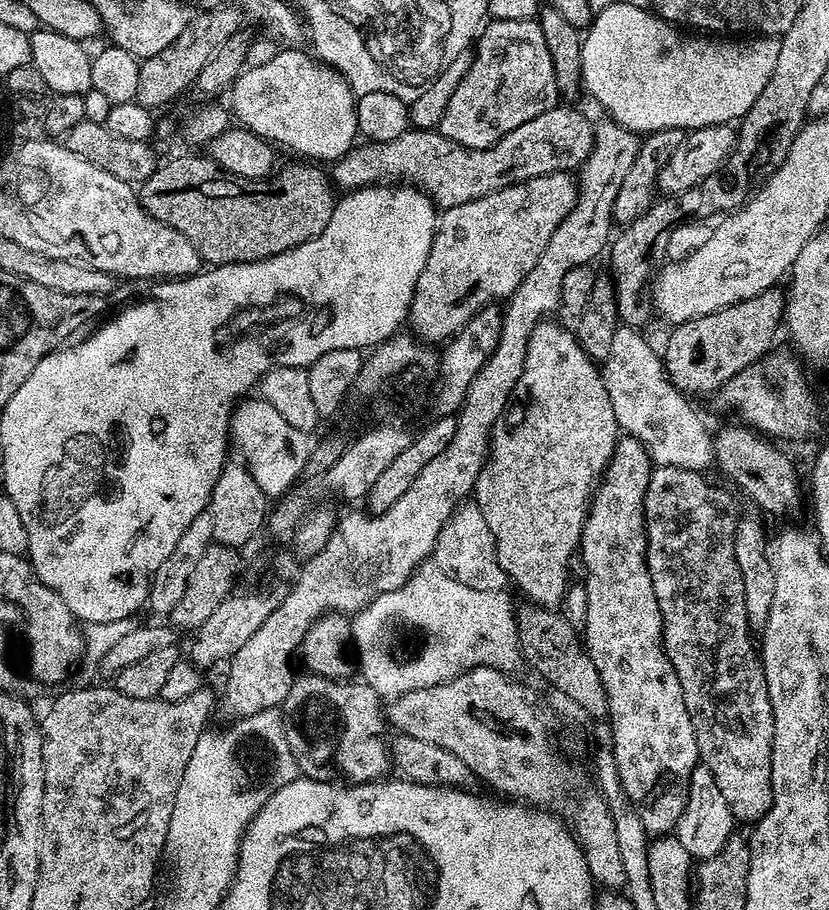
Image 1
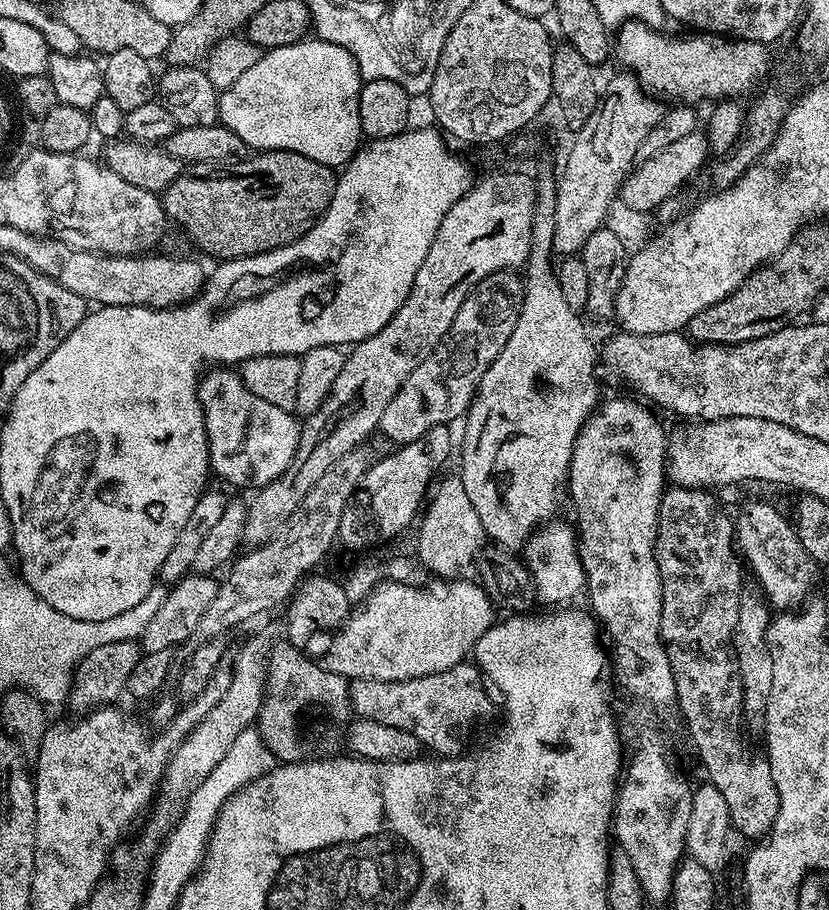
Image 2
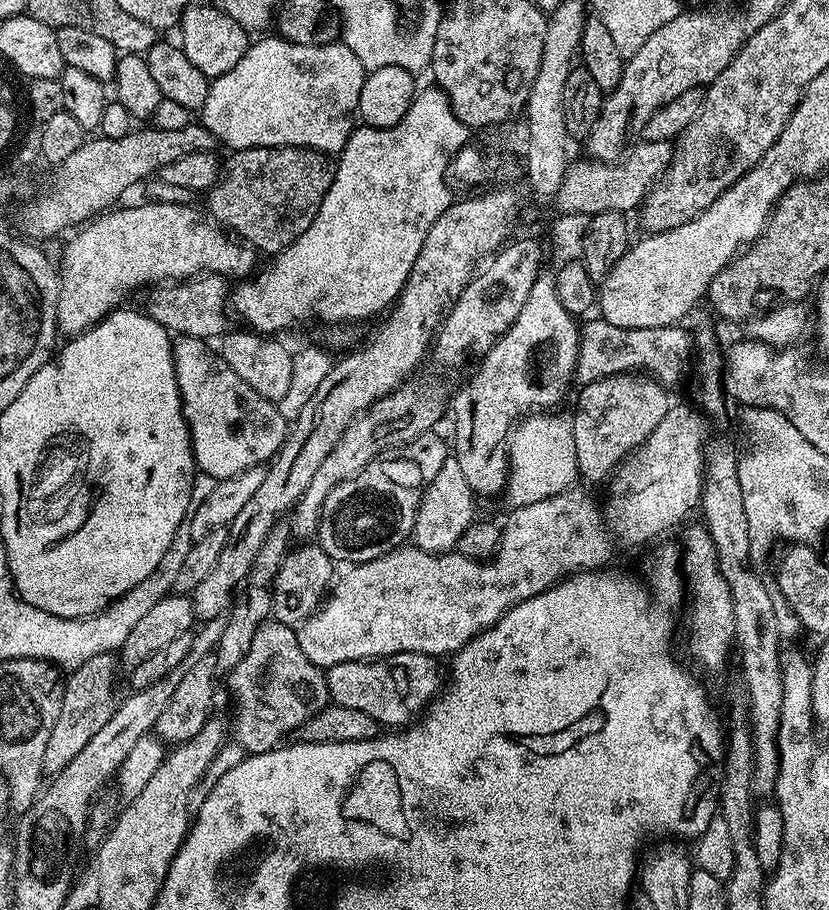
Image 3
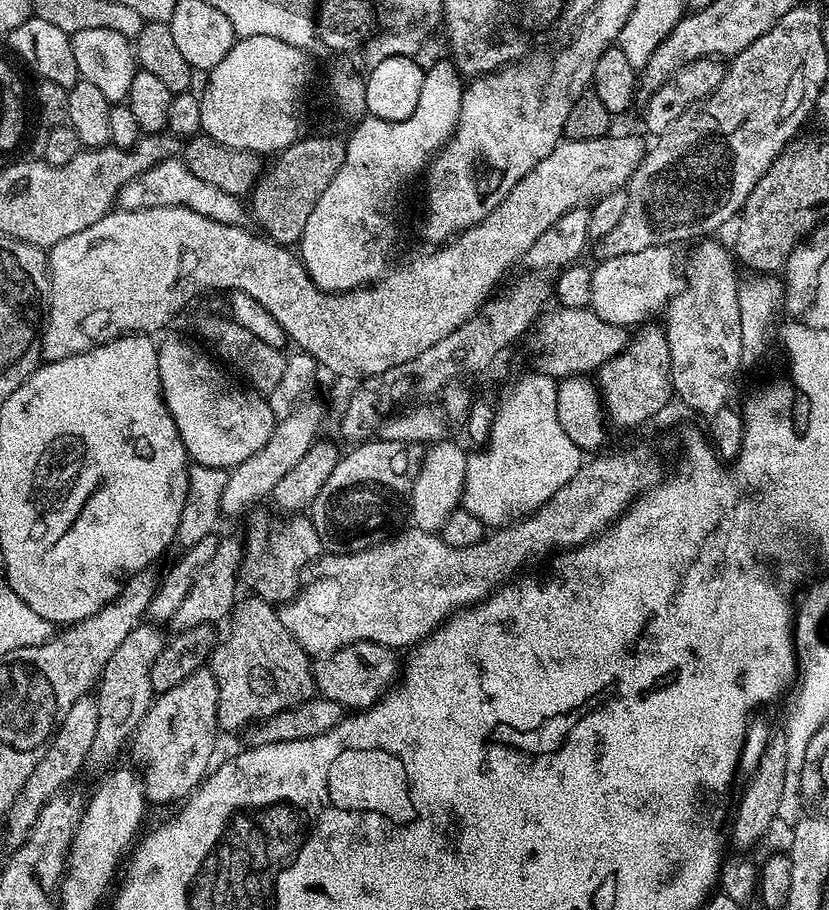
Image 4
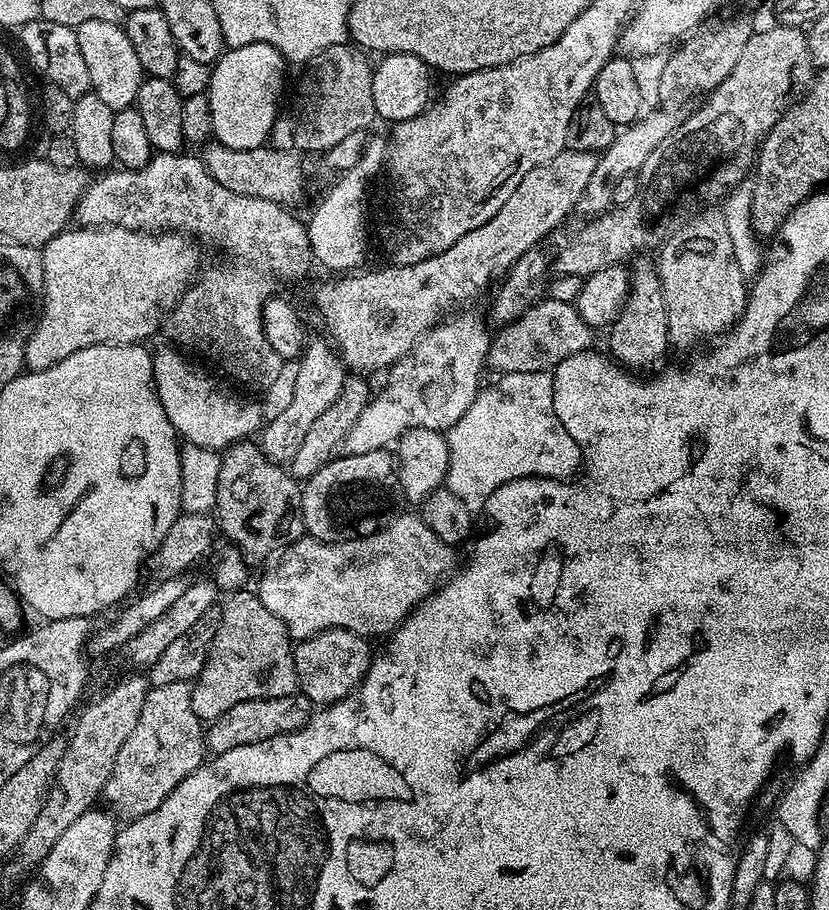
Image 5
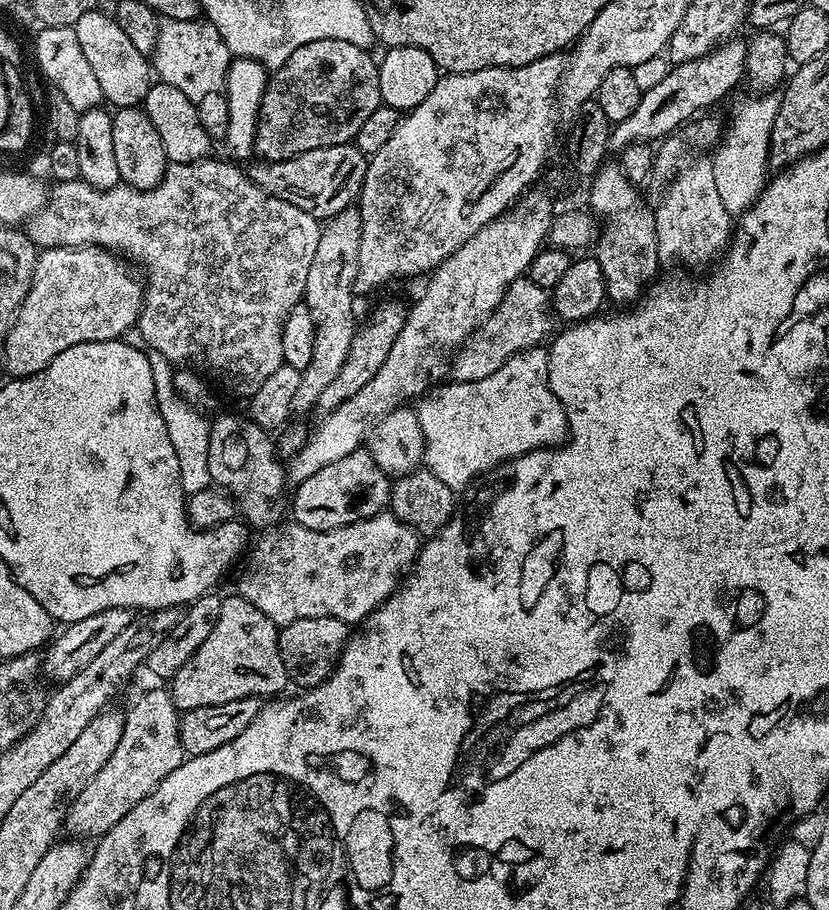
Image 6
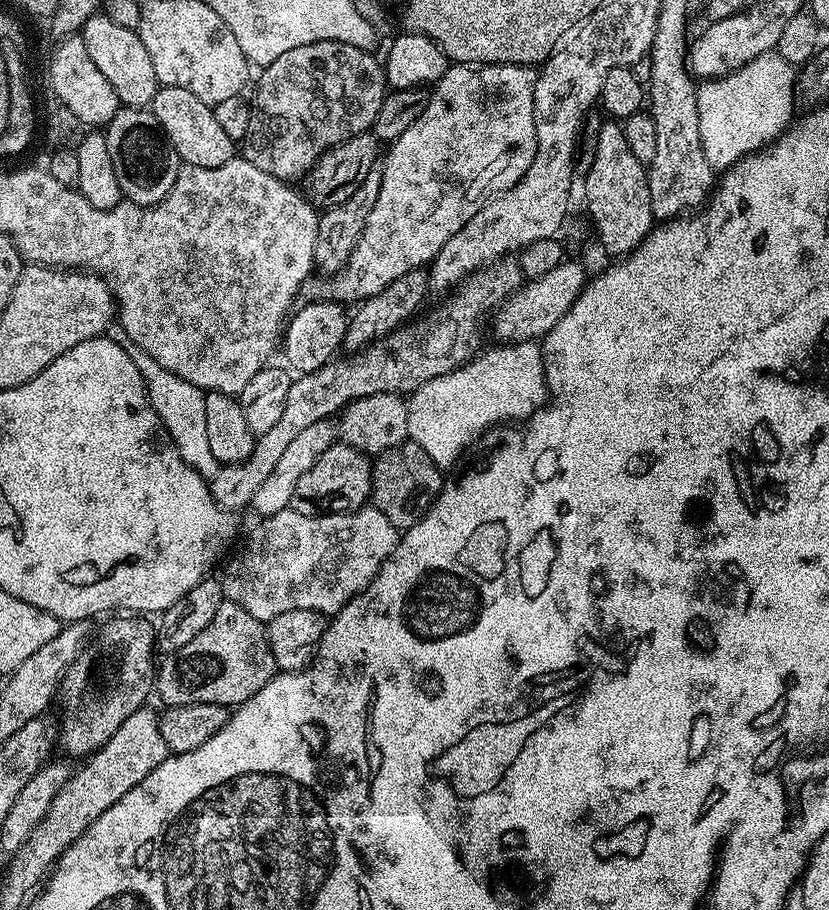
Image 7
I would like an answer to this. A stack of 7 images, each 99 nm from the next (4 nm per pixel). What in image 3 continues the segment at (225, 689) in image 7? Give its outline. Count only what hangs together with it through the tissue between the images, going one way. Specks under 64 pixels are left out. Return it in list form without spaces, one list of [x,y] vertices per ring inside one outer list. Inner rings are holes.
[[[269,619],[268,623],[261,625],[258,632],[254,634],[254,642],[250,642],[250,650],[246,650],[246,656],[242,658],[242,662],[238,662],[238,666],[234,666],[234,670],[227,673],[226,680],[228,680],[228,692],[232,695],[230,736],[248,754],[262,754],[272,748],[281,747],[295,733],[296,729],[301,728],[310,718],[314,718],[314,714],[318,714],[318,710],[322,710],[330,702],[328,698],[328,677],[325,669],[319,668],[316,664],[312,664],[310,658],[306,658],[306,654],[302,654],[302,646],[296,637],[295,627],[287,624],[279,624],[277,620],[273,619]]]

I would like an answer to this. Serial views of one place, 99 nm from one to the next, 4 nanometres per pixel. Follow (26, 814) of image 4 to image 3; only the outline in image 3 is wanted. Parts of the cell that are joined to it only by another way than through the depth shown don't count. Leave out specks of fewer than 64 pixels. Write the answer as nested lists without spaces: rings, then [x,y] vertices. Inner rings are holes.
[[[99,652],[67,673],[58,722],[54,722],[54,730],[50,730],[50,738],[46,742],[45,773],[55,774],[66,770],[66,766],[74,762],[74,754],[79,754],[82,746],[86,746],[86,742],[90,742],[90,738],[94,738],[94,734],[98,734],[98,730],[102,730],[102,726],[110,722],[118,703],[116,668],[118,669],[118,660],[113,653]]]

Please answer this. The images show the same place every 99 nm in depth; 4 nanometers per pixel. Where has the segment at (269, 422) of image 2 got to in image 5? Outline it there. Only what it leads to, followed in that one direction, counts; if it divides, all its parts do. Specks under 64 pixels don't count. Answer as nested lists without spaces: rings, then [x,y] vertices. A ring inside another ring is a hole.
[[[160,348],[152,352],[152,385],[156,387],[158,402],[162,402],[162,410],[166,410],[166,418],[170,418],[177,437],[189,444],[217,450],[255,437],[265,423],[263,407],[257,401],[255,404],[223,388],[206,369],[195,364],[195,359],[172,348]]]

